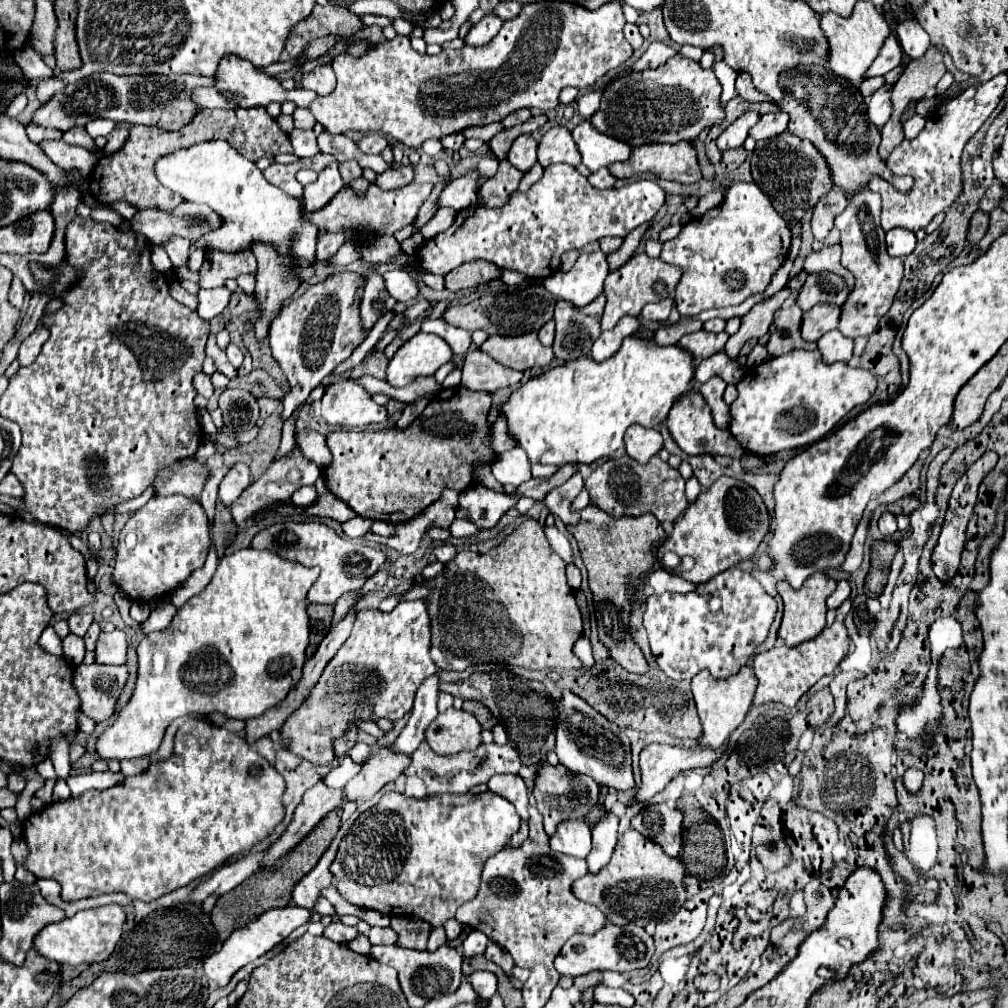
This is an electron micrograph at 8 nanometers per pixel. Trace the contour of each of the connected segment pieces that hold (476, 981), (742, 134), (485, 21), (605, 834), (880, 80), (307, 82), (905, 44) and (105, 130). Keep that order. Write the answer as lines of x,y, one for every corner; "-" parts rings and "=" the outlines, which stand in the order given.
474,972
470,976
470,984
484,1000
488,1000
496,992
496,976
492,972
=
746,112
742,114
736,122
732,122
718,138
718,148
720,150
730,150
730,148
740,148
744,140
748,138
748,130
760,120
758,112
=
484,16
480,22
476,22
470,32
466,34
464,42
468,46
486,46
502,28
502,20
498,16
=
606,812
600,822
592,828
592,850
586,856
590,874
598,874
606,862
612,858
612,850
618,840
618,818
=
876,76
876,78
864,78
862,82
860,82
860,86
858,86
858,92
862,94
862,98
866,100
866,98
870,98
880,86
884,86
886,84
886,80
884,80
884,76
=
324,64
324,66
316,66
312,72
304,72
300,86
306,90
314,90
318,96
330,94
336,86
336,76
332,66
=
898,22
896,36
908,58
920,58
920,54
924,54
924,50
930,46
930,36
918,22
=
92,120
92,122
88,122
84,128
86,128
86,132
88,132
92,138
96,138
96,136
108,136
114,126
116,126
116,124
112,124
110,120

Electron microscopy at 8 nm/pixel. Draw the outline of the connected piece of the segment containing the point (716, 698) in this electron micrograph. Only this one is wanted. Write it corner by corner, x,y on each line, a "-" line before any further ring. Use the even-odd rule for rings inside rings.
742,666
736,674
728,678
712,678
712,674
708,672
700,672
696,674
696,678
692,678
692,694
696,700
698,716
704,724
704,734
698,740
700,746
720,748
728,740
728,736
744,720
756,692
756,684
758,684
758,678
750,666

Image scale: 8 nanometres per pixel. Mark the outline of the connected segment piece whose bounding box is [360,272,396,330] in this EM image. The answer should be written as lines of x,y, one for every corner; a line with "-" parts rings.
378,272
368,274
366,286
364,286
364,296
362,296
362,304
360,304
360,316
362,316
362,324
364,330
372,330
372,326
376,324
376,320
392,310
396,304
396,300
388,294
386,286
384,286
384,278

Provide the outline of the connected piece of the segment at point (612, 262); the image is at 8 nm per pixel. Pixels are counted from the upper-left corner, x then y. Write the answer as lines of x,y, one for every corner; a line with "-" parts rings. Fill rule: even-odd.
650,224
638,226
636,230
632,230
632,234
628,234
628,238
624,238
624,244
622,244
616,252
612,252
612,254
606,256
606,258
608,258
608,266
610,266
612,272
614,272
616,268
624,266
624,264
634,256
636,248
638,248
638,244
640,244
640,238
642,238
642,234
644,234
648,228
650,228

